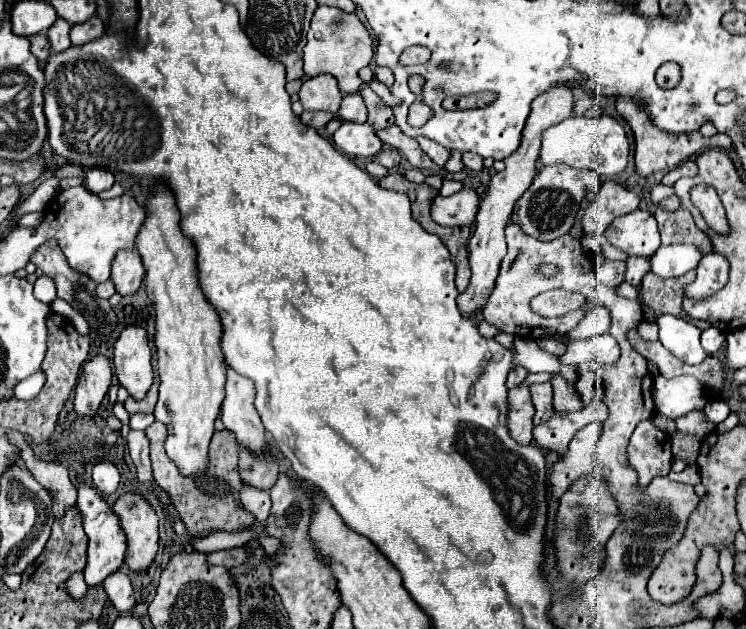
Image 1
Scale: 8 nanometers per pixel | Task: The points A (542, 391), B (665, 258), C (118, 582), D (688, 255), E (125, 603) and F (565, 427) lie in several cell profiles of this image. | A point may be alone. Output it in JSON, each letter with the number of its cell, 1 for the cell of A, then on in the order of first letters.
{"A":1,"B":2,"C":3,"D":2,"E":3,"F":4}

